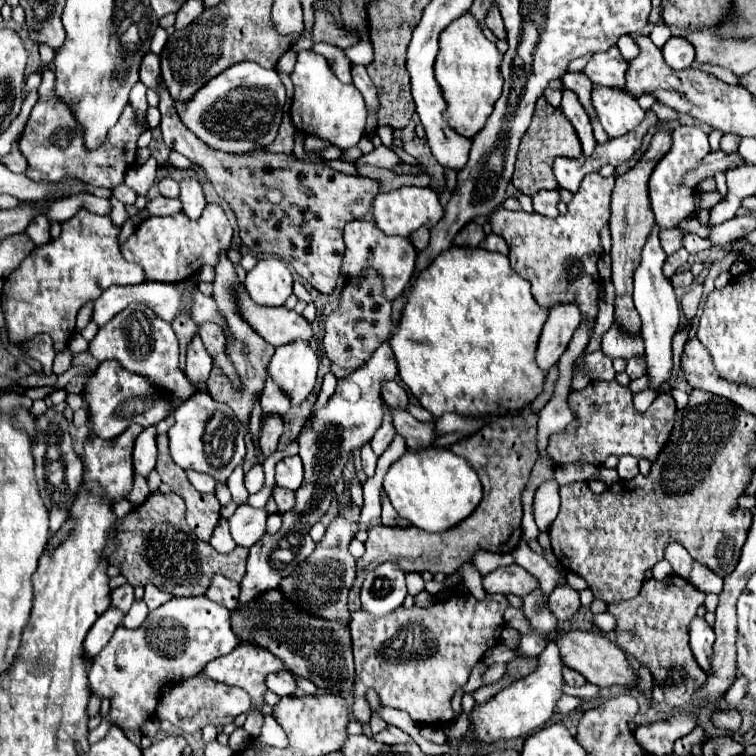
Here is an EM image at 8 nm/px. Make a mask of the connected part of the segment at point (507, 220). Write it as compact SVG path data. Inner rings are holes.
M590 173L588 177L584 177L584 183L580 185L580 189L574 193L572 201L568 203L568 213L566 215L558 215L558 217L544 217L538 213L524 213L524 211L506 211L506 209L498 209L492 213L490 223L492 223L492 231L500 237L506 239L508 247L510 247L510 265L512 269L526 277L532 283L532 295L534 299L546 309L550 311L554 305L566 305L566 303L576 303L580 307L582 313L582 321L588 321L592 325L592 333L594 333L594 325L596 325L596 315L598 315L598 295L600 295L600 287L602 287L602 279L598 275L596 269L596 261L602 255L602 245L600 245L600 229L610 221L610 195L614 189L614 177L604 179L600 173ZM566 263L580 263L582 265L582 273L578 277L572 277L566 271Z

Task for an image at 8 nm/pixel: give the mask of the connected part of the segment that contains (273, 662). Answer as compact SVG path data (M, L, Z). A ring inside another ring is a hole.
M240 643L232 653L224 655L224 657L218 657L214 661L210 661L202 675L206 675L208 679L212 681L218 681L218 683L226 683L226 685L236 685L240 689L244 689L250 699L252 699L252 709L246 717L246 723L244 723L244 729L256 737L258 735L258 729L262 727L262 721L264 721L264 715L256 709L258 705L264 703L264 693L268 691L268 687L264 687L264 681L266 681L266 675L270 673L278 673L278 671L286 671L286 665L282 659L276 659L272 653L268 653L268 649L262 649L262 647L252 647L252 645L244 645Z

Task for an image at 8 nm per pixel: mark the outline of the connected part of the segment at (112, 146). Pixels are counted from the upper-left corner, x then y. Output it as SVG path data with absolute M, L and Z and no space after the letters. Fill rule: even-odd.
M52 69L42 73L42 83L38 87L40 99L34 105L20 139L20 151L28 159L26 175L34 181L60 181L64 177L78 177L94 187L108 189L120 185L124 181L124 173L136 161L136 139L140 133L148 131L148 123L138 119L138 113L132 105L126 105L118 123L108 131L106 141L102 141L96 149L88 149L84 143L84 127L76 121L72 109L54 97L54 77L56 75Z

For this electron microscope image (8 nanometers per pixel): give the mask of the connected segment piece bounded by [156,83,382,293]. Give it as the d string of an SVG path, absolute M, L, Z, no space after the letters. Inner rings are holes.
M158 83L156 91L160 95L158 109L162 113L160 129L164 143L206 171L216 193L234 211L244 245L254 253L276 255L292 263L296 273L302 275L314 289L320 293L332 293L344 257L344 225L368 215L370 203L380 193L382 183L378 179L346 175L330 169L328 165L304 163L284 153L262 151L242 157L216 151L186 129L174 109L174 101L166 85ZM266 187L280 189L284 199L278 205L272 205L264 199Z

